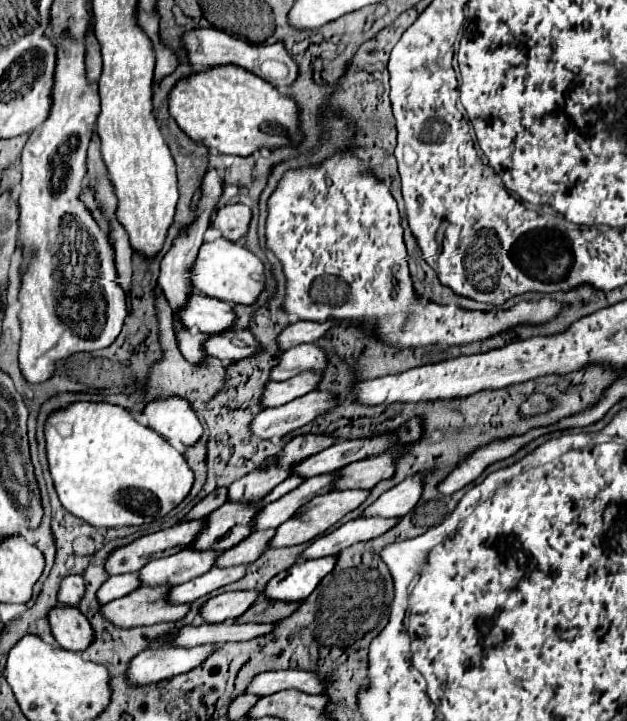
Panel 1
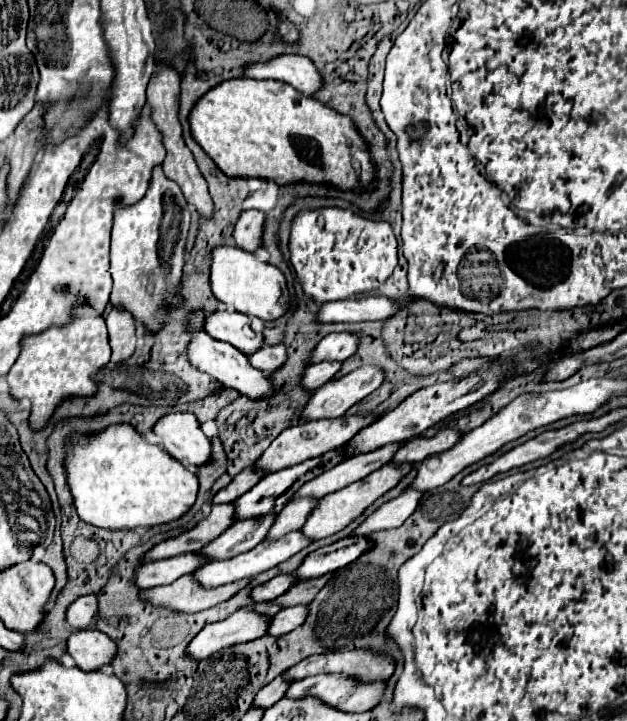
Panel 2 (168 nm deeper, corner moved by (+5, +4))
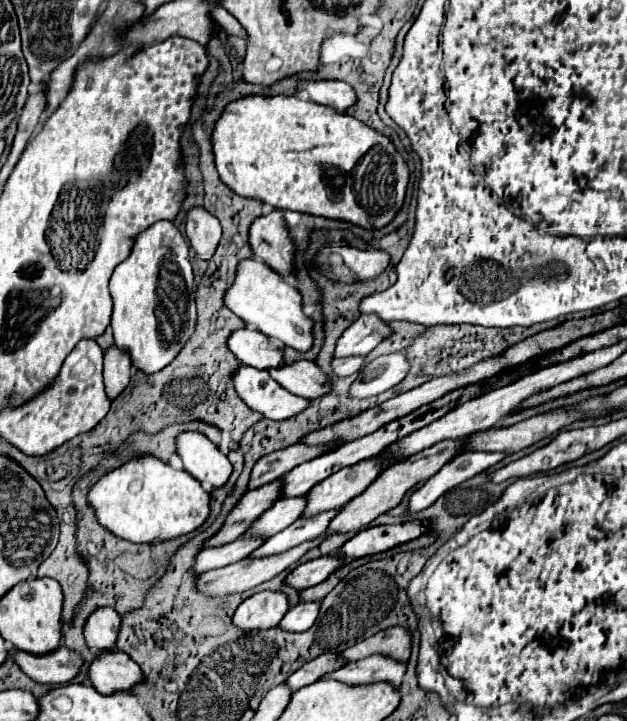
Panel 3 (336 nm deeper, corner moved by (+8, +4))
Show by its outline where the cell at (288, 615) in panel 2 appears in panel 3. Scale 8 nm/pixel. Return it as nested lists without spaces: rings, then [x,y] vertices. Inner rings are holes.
[[[302,601],[302,603],[290,607],[290,611],[280,621],[280,627],[286,631],[298,631],[298,633],[308,631],[316,621],[318,611],[320,611],[320,601],[312,601],[312,603]]]

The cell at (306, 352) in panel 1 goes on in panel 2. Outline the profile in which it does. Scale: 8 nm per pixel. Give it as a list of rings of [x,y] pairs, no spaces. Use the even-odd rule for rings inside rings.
[[[329,333],[311,351],[309,363],[319,361],[345,361],[357,349],[357,337],[351,333]]]

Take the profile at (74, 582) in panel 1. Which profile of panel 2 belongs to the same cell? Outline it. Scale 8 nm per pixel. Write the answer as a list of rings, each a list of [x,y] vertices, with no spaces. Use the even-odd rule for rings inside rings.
[[[81,595],[67,607],[67,621],[71,623],[73,631],[89,629],[93,625],[93,617],[97,613],[97,599],[95,595]]]

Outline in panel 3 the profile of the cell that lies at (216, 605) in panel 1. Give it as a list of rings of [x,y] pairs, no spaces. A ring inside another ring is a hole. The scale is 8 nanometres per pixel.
[[[324,555],[318,559],[312,559],[308,563],[302,563],[286,577],[286,585],[292,585],[296,589],[308,589],[322,581],[326,581],[336,569],[344,565],[344,559],[338,555]]]

